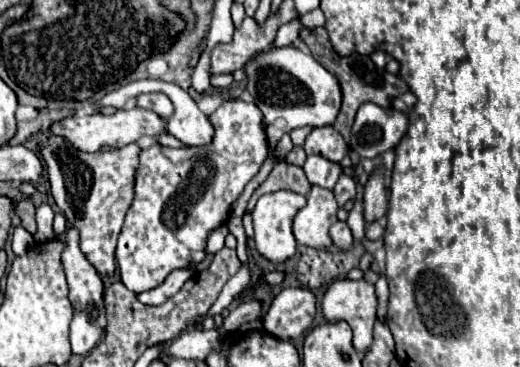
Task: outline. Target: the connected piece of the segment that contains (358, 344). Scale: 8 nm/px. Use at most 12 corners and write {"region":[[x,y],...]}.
{"region":[[366,279],[330,283],[322,311],[344,319],[354,347],[368,351],[378,297]]}

